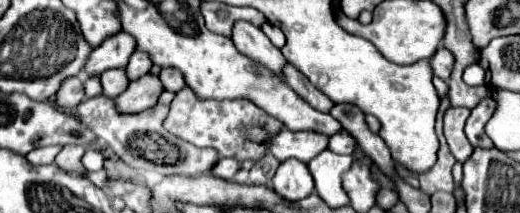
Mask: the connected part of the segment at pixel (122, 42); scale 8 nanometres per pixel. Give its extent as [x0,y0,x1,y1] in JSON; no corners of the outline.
[83,32,135,76]

